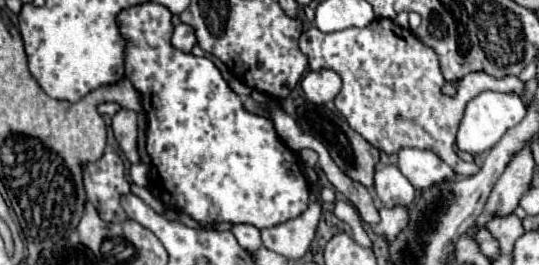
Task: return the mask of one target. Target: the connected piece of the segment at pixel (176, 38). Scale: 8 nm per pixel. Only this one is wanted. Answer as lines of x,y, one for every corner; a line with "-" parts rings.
178,24
178,26
174,28
174,32
172,32
170,42
172,42
174,48
178,48
178,50
182,50
182,52
190,52
192,46
196,44
196,40
194,40
194,30
192,30
188,24

